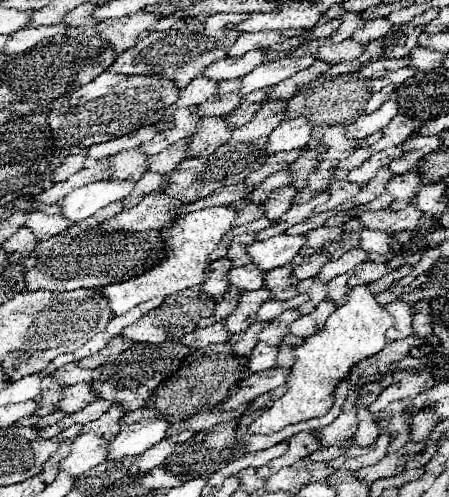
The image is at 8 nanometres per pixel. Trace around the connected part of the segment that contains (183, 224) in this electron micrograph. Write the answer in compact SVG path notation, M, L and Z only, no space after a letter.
M218 205L218 207L194 211L188 215L180 215L180 219L174 221L172 231L166 227L164 231L160 231L160 237L170 237L168 261L164 261L160 269L148 269L148 273L142 273L132 279L120 277L120 281L116 283L120 285L126 281L138 281L138 285L144 285L144 293L150 293L150 297L168 297L182 289L202 285L206 279L206 267L210 265L210 253L218 249L222 237L232 229L232 221L236 217L238 217L238 211L230 205Z

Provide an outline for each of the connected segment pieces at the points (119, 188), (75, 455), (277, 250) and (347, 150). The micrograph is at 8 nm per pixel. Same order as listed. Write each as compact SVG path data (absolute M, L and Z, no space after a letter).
M98 181L72 191L60 201L62 215L72 221L82 221L114 201L126 199L134 191L134 181Z
M82 433L74 439L74 449L70 453L70 457L66 457L60 465L62 471L72 473L72 475L82 475L84 471L100 465L104 461L104 457L108 455L108 445L110 441L106 441L102 435L98 433Z
M278 235L250 245L248 253L258 265L258 269L270 271L288 265L304 245L306 245L306 235Z
M344 125L316 127L312 137L328 147L328 151L320 155L320 161L324 161L324 159L338 159L338 161L346 159L358 147L358 139L350 139L346 135L346 127Z

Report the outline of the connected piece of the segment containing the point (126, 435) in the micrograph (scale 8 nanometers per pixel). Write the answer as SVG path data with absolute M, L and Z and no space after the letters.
M148 419L124 427L110 445L110 459L122 459L122 457L144 453L152 445L166 439L168 429L170 429L170 421L166 419Z

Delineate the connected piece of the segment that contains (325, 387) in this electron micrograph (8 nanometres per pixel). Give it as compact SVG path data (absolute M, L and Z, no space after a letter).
M360 285L350 293L348 303L338 307L326 321L326 327L316 335L308 337L300 347L294 349L296 363L292 367L290 377L286 379L288 393L274 401L270 409L266 409L252 425L250 433L276 433L288 425L308 421L314 417L322 417L330 411L334 403L334 391L344 381L352 369L352 365L360 363L366 357L376 355L386 345L386 331L394 325L392 315L376 301L376 295Z

